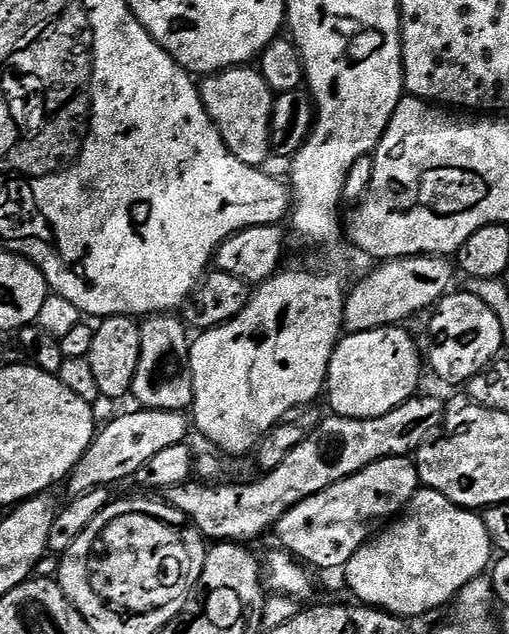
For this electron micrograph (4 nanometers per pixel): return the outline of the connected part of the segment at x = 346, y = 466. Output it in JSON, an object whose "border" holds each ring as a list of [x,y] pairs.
{"border":[[[413,396],[405,403],[401,403],[401,407],[389,411],[389,415],[381,415],[377,419],[349,419],[327,415],[316,429],[312,428],[308,432],[307,438],[297,443],[297,447],[293,447],[289,455],[285,455],[283,462],[273,472],[263,473],[260,481],[255,481],[252,485],[219,485],[214,489],[211,483],[200,483],[192,479],[186,485],[166,490],[165,500],[168,505],[177,507],[177,511],[184,513],[192,526],[203,532],[208,542],[251,543],[254,537],[261,536],[266,529],[267,532],[274,530],[275,524],[297,503],[325,491],[333,483],[351,477],[357,471],[386,457],[411,457],[415,450],[421,447],[421,443],[425,443],[443,424],[444,398],[423,396]]]}

